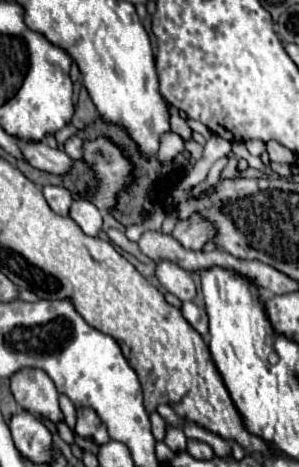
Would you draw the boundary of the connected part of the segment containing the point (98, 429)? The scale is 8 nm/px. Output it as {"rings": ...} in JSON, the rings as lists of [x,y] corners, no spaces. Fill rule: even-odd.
{"rings":[[[78,410],[78,420],[76,420],[76,434],[80,438],[90,438],[94,444],[102,446],[106,442],[110,442],[108,430],[106,426],[100,422],[100,418],[96,416],[94,410]]]}

